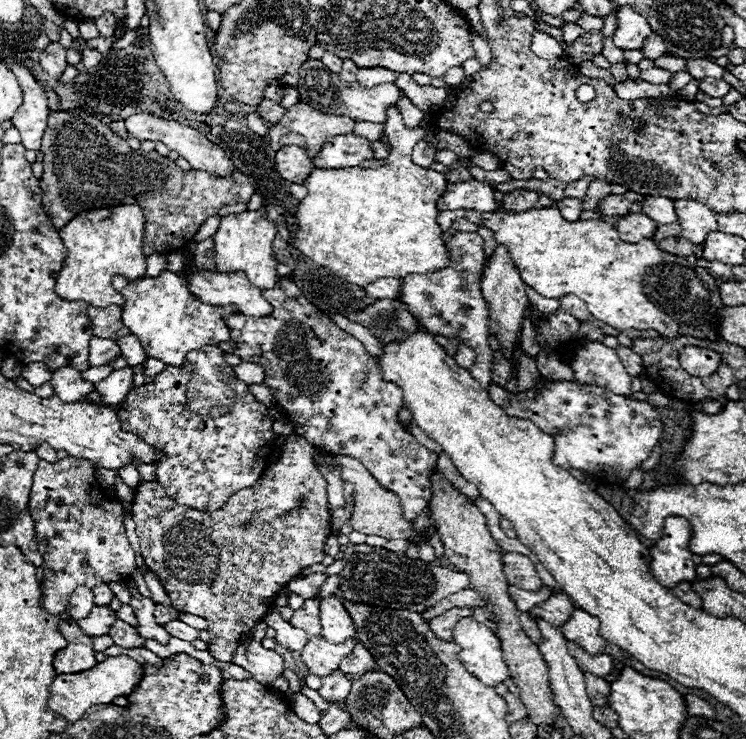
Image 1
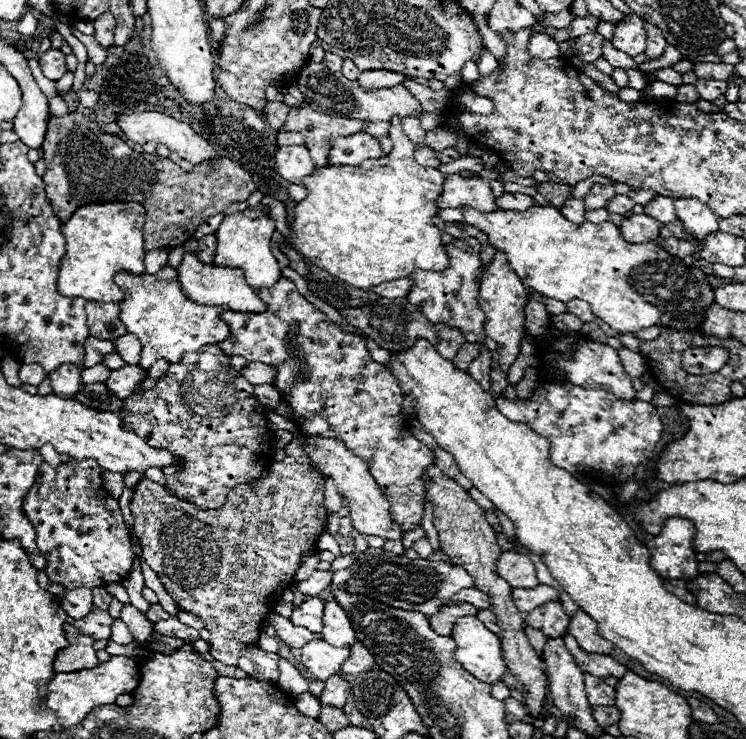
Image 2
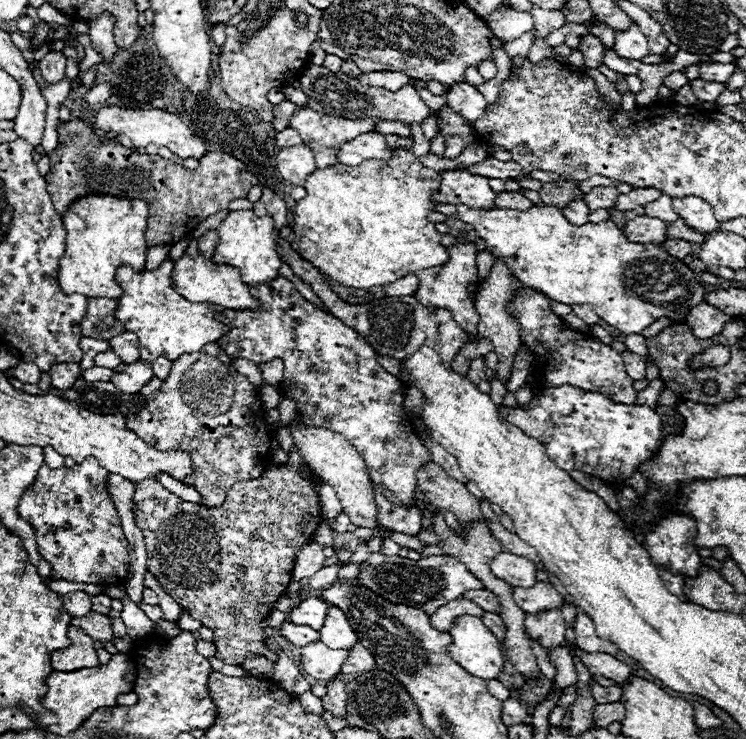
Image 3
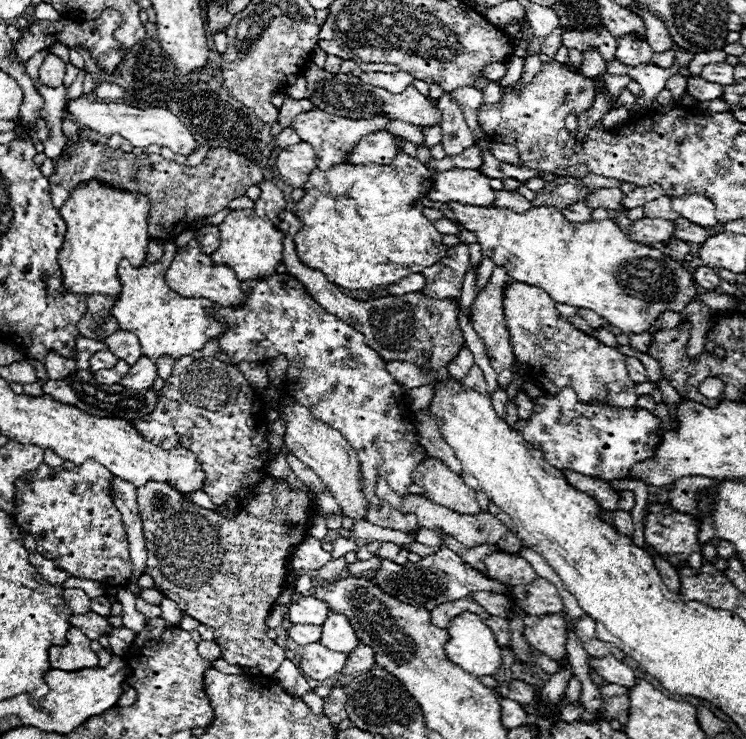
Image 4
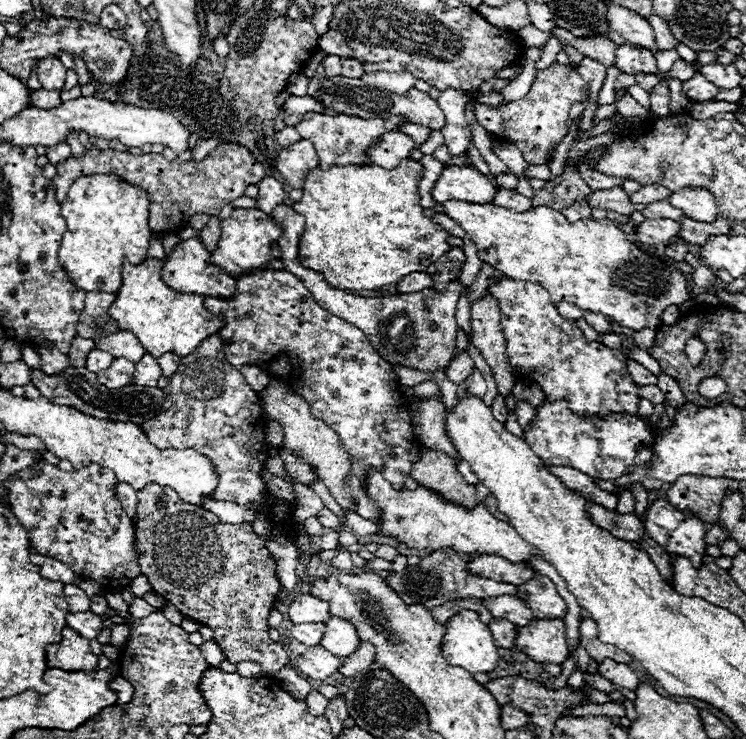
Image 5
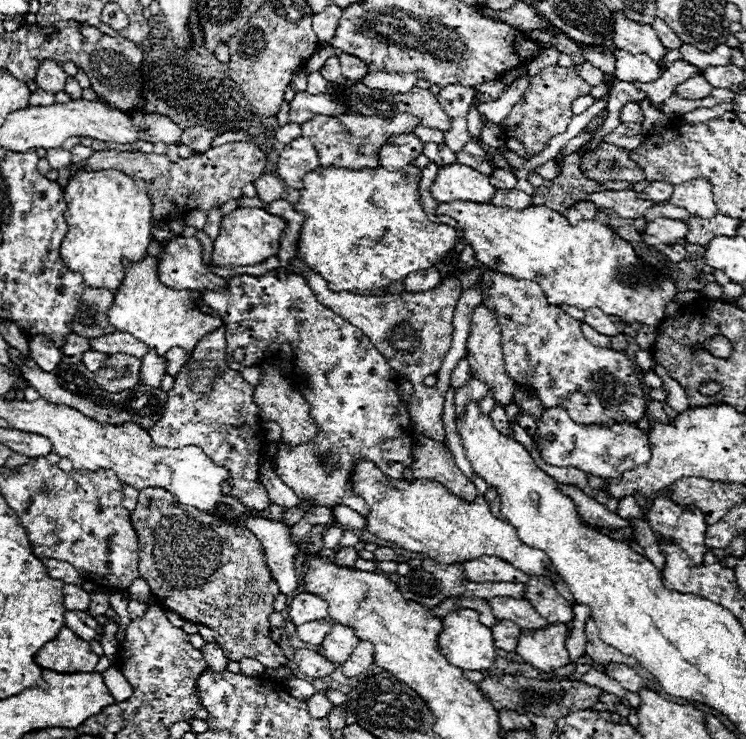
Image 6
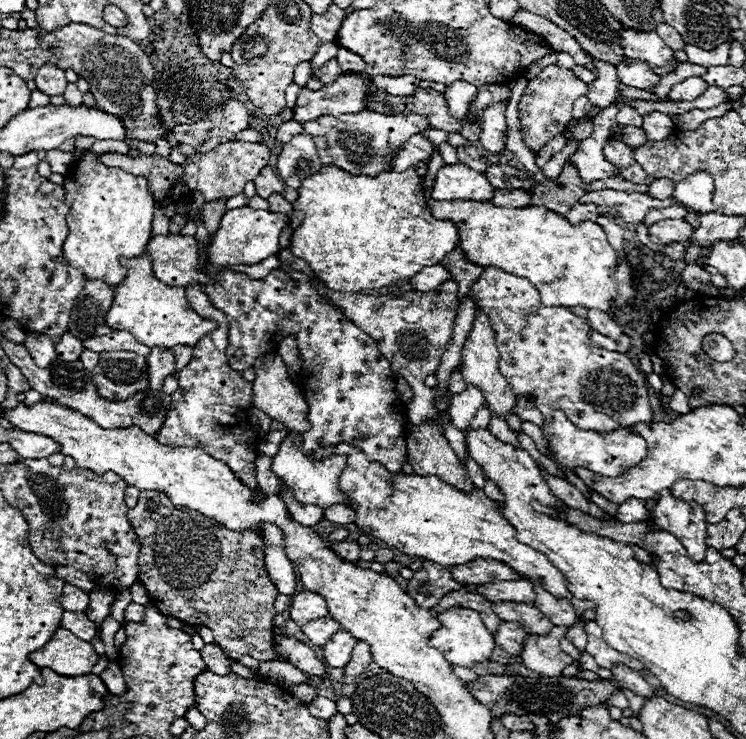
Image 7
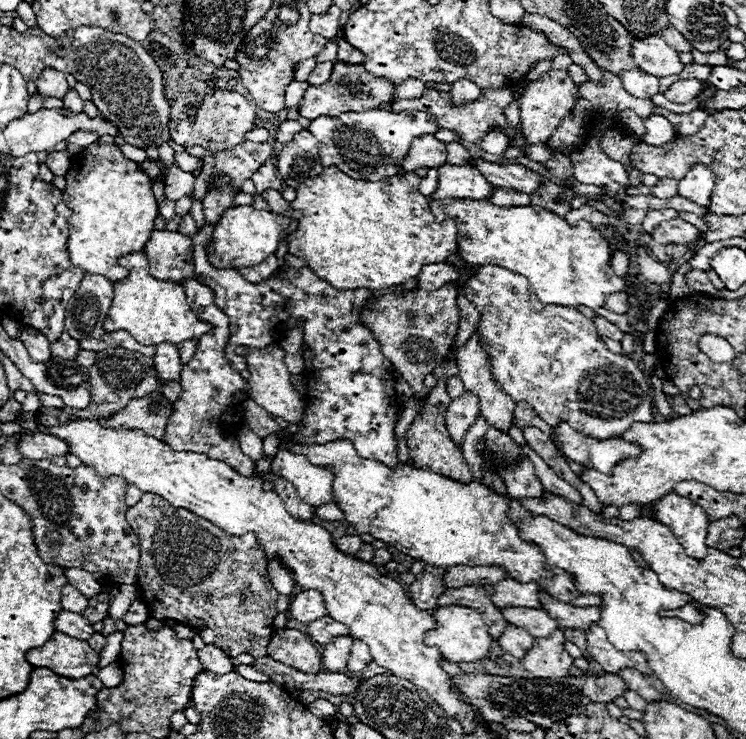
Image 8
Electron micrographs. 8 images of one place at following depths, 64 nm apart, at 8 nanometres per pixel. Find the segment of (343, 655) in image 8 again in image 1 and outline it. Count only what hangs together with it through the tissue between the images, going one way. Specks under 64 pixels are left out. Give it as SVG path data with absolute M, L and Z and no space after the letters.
M328 596L320 600L320 624L322 624L322 636L332 644L354 638L356 634L348 610L336 596Z

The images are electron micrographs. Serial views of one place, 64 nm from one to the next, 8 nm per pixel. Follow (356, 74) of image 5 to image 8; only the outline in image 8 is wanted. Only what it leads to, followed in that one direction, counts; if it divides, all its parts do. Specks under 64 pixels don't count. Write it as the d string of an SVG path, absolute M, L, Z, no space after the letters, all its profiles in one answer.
M338 42L338 62L344 62L344 64L364 64L364 56L362 56L362 52L358 52L348 42Z

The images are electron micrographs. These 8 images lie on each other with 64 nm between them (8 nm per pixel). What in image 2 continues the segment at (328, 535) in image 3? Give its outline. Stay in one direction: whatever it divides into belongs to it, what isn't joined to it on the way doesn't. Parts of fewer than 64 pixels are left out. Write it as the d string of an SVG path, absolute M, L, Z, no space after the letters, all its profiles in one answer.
M324 532L324 534L320 536L320 540L318 540L318 548L320 548L320 550L330 550L330 552L336 554L336 556L342 554L342 552L338 550L338 542L336 542L336 538L334 538L332 534L328 534L328 532Z

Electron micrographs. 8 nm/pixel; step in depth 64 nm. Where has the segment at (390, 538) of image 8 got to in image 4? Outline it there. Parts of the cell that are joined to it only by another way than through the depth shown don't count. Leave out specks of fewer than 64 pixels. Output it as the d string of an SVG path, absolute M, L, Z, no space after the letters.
M382 478L376 480L376 494L378 494L380 500L386 500L390 506L394 506L394 508L400 510L400 512L406 512L406 514L408 514L408 512L414 512L414 514L418 516L418 526L420 526L420 528L432 528L432 530L436 530L438 534L446 532L446 534L458 538L458 542L464 544L466 548L472 548L472 546L478 546L478 544L498 544L504 552L510 552L510 554L516 554L516 552L522 548L522 542L518 540L518 536L516 536L512 530L508 530L508 528L506 528L498 518L494 518L492 514L480 512L478 516L460 516L460 514L448 510L446 506L440 506L440 504L430 502L430 500L424 498L424 496L410 494L410 496L406 496L406 498L400 498L394 490L390 490L390 486L386 484L386 480L382 480Z

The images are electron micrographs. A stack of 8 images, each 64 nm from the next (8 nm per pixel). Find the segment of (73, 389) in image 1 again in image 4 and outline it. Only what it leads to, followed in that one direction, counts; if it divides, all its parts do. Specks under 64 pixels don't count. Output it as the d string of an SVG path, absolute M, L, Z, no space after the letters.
M50 352L46 358L46 372L52 380L64 380L66 376L70 376L72 372L76 372L76 360L66 360L62 356L58 356L56 352Z

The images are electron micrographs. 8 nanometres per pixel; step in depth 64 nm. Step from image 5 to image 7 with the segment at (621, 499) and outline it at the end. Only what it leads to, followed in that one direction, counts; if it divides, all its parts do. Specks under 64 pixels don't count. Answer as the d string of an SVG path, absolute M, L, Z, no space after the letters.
M626 500L618 508L616 518L620 522L640 522L640 520L648 520L648 510L640 500Z

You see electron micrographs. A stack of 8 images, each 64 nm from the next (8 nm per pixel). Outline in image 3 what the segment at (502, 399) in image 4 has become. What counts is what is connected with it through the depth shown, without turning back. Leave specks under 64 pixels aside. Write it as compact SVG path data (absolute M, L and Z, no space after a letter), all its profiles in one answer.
M494 378L494 380L492 380L492 390L490 390L490 398L492 398L492 402L494 402L496 406L500 406L504 394L506 394L506 386L504 386L504 382Z

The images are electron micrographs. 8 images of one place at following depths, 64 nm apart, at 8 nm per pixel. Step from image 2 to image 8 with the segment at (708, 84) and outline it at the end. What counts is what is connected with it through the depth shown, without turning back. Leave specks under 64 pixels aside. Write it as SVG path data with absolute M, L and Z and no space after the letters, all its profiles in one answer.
M692 78L692 80L680 80L680 82L674 82L666 92L664 96L674 102L674 104L686 104L690 100L694 100L700 92L702 92L702 82Z

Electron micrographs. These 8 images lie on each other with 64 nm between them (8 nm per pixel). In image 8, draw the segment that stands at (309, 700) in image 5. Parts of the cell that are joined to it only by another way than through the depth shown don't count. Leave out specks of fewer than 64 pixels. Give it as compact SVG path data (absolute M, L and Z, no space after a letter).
M322 698L312 702L312 704L308 704L306 708L318 718L334 718L336 716L336 706L332 702L328 702L328 700L322 700Z

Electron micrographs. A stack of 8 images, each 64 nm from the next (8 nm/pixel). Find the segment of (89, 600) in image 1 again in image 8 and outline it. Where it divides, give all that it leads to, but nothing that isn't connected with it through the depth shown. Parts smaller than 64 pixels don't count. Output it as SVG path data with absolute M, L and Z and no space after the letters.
M66 584L66 588L62 588L62 608L70 610L70 612L84 612L88 608L88 598L82 596L82 592L78 592L74 586Z

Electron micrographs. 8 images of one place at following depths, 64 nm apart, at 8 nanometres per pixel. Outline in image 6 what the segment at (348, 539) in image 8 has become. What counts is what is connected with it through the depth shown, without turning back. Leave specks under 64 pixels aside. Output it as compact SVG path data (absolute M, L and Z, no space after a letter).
M342 548L342 550L336 554L336 564L344 566L344 568L352 568L356 558L358 558L358 552L356 552L354 548Z

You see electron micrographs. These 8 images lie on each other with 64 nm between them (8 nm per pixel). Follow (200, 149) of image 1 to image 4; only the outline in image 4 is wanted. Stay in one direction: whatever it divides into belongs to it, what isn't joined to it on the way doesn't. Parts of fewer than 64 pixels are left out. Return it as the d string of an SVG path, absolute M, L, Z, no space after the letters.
M78 98L78 100L70 102L66 112L72 114L80 126L96 130L102 136L120 134L134 148L158 144L158 146L168 146L174 154L180 154L180 156L190 156L198 148L198 142L194 140L190 130L180 122L180 118L164 108L140 110L140 108L132 108L126 104L104 104L104 102L96 102L96 100L88 100L88 98Z

